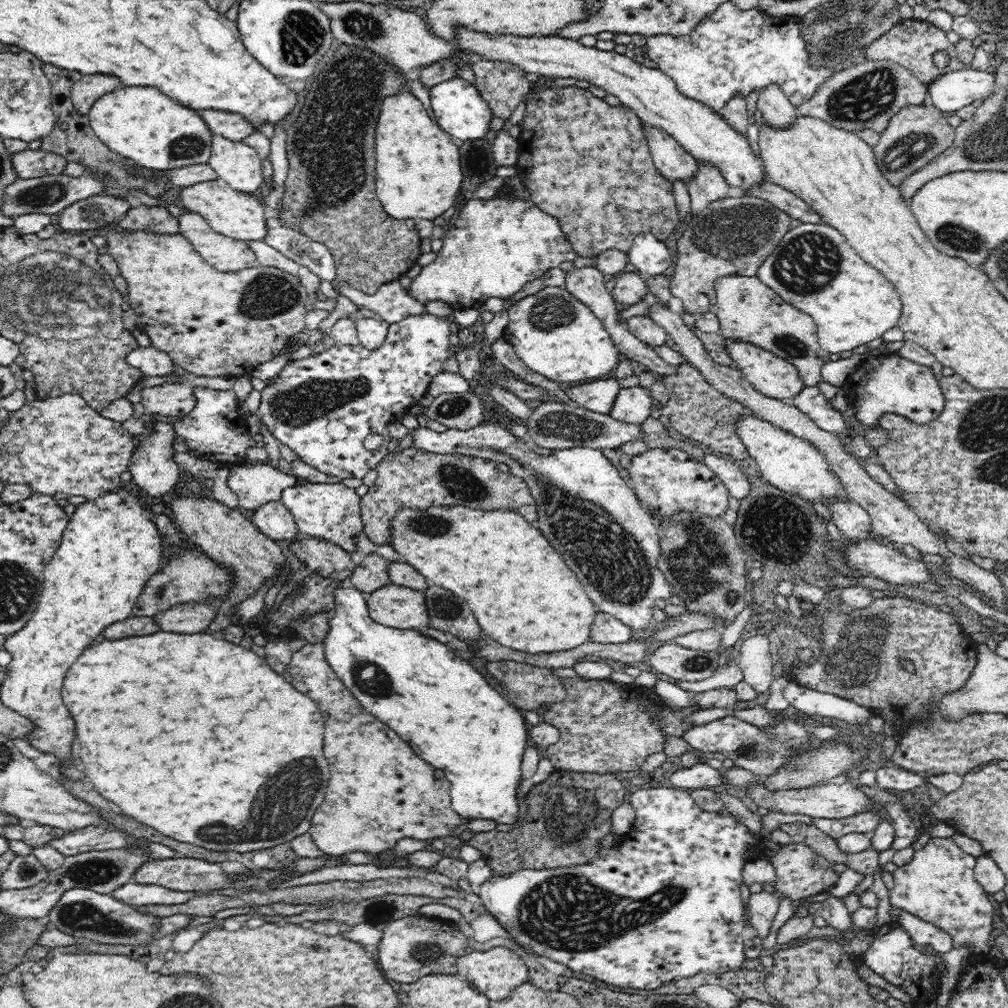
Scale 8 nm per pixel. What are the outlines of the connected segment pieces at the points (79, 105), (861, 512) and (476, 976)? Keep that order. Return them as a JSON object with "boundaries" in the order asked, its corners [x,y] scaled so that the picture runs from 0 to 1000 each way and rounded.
{"boundaries":[[[[83,73],[81,79],[72,87],[70,98],[75,110],[82,115],[89,111],[92,103],[100,95],[107,94],[123,84],[115,75],[99,75],[99,73]]],[[[848,497],[821,500],[829,523],[843,537],[858,536],[866,528],[860,506]]],[[[490,939],[485,943],[469,943],[456,948],[452,953],[453,966],[462,970],[476,985],[486,993],[495,993],[502,990],[513,978],[524,972],[524,959],[513,945],[502,939]]]]}

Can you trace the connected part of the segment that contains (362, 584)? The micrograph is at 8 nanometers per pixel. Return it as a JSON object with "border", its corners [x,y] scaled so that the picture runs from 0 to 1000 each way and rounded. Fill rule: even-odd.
{"border":[[[373,548],[371,550],[363,550],[361,556],[349,565],[344,577],[360,589],[377,585],[379,581],[383,581],[386,578],[386,560],[387,558],[373,550]]]}

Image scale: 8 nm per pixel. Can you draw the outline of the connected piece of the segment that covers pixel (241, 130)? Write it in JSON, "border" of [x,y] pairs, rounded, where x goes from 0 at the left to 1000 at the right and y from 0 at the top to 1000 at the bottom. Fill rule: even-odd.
{"border":[[[202,109],[202,120],[212,134],[222,135],[226,139],[239,140],[255,130],[255,126],[242,115],[232,111]]]}

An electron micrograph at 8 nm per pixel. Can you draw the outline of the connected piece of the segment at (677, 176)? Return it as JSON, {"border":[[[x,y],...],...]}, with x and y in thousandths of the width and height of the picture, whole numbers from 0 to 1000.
{"border":[[[639,124],[646,156],[655,176],[665,184],[677,181],[683,185],[692,173],[692,163],[667,135]]]}

